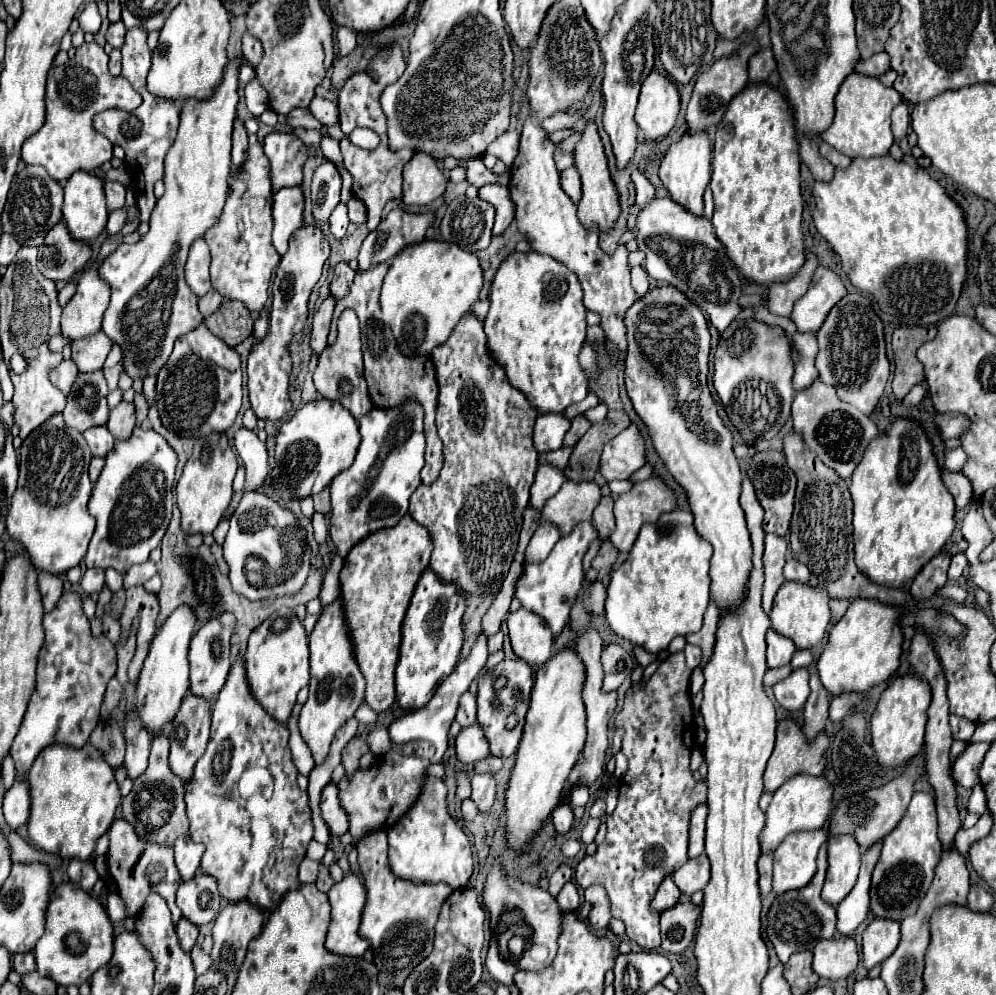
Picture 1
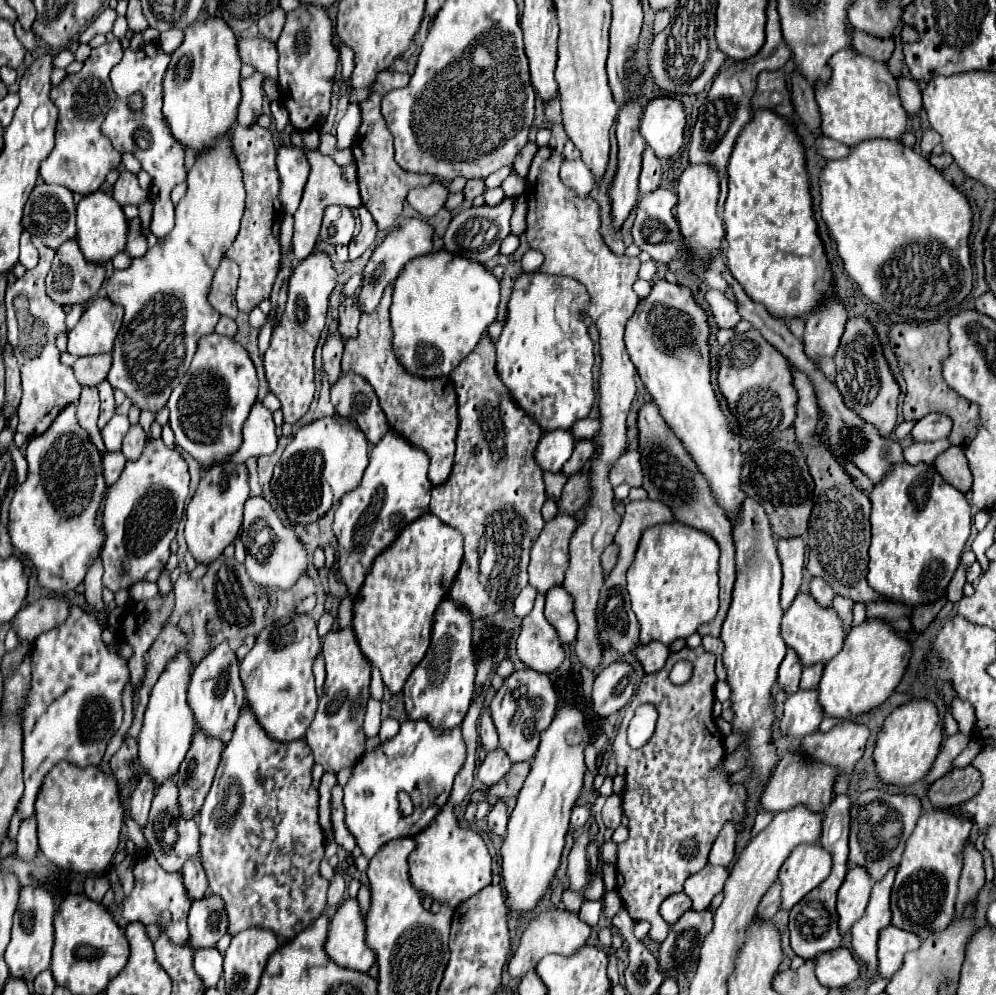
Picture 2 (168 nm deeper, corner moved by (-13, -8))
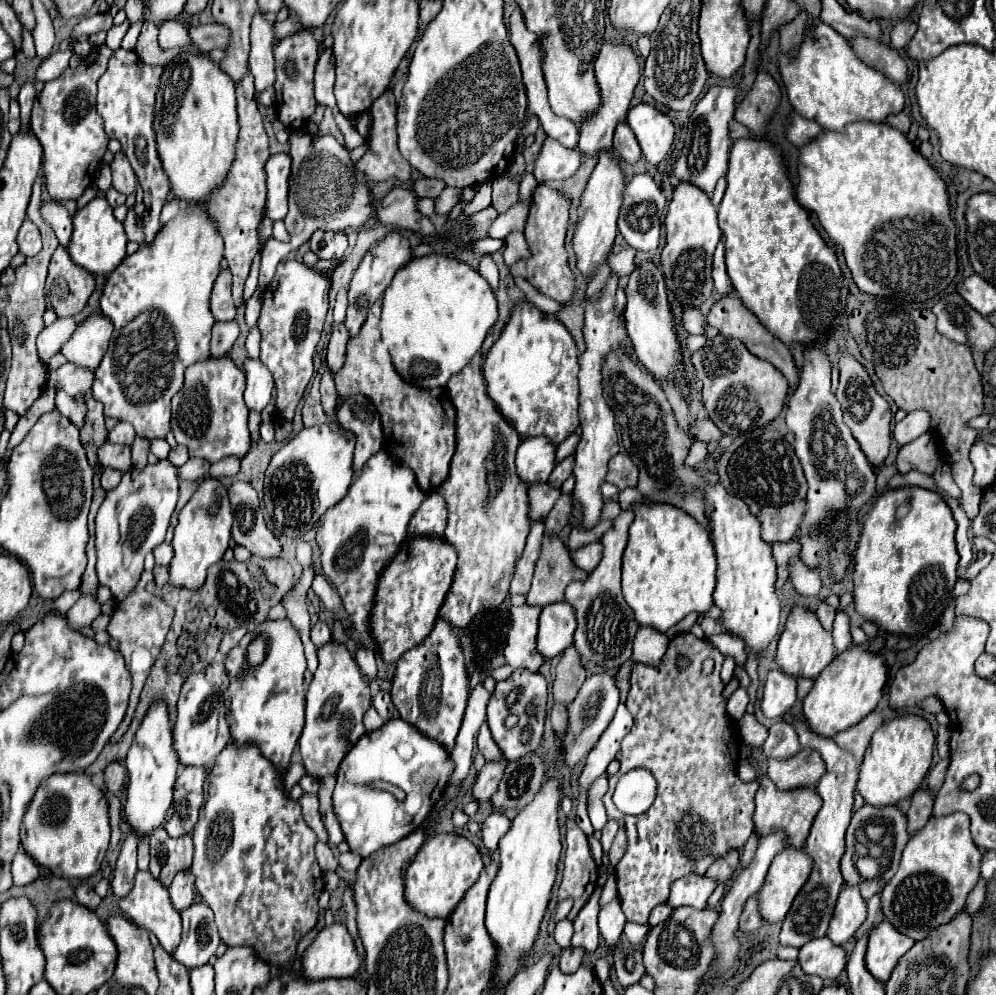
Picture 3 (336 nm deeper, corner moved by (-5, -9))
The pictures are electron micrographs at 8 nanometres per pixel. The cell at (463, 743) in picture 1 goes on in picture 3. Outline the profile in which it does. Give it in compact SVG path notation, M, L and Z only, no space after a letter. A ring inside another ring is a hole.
M498 759L498 761L488 761L482 767L482 771L478 773L476 783L474 783L474 797L478 799L478 803L490 801L490 797L496 793L496 787L504 775L506 765L508 763L504 759Z

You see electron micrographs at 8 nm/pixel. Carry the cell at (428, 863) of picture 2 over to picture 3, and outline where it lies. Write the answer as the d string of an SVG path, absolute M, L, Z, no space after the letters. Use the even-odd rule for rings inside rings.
M436 833L426 839L406 869L406 901L428 917L446 919L484 869L480 851L472 841L456 833Z

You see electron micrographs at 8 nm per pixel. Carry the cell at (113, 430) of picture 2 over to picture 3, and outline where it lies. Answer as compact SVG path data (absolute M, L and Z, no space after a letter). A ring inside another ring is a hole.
M116 423L114 429L108 433L108 441L132 445L134 435L136 435L136 433L134 433L134 427L132 427L132 425L128 425L128 423Z

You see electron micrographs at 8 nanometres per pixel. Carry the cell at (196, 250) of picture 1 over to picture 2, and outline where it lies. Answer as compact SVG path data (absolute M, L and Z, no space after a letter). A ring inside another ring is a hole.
M224 258L220 262L220 268L216 270L216 280L212 282L210 290L210 304L216 308L222 316L236 318L238 316L238 306L236 306L236 286L238 286L240 270L236 262Z

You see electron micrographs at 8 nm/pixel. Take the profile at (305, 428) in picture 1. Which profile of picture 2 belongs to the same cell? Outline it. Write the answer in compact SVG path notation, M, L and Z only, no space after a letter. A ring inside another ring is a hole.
M320 418L300 428L280 456L280 470L274 470L272 492L288 514L290 522L318 522L332 504L354 490L368 466L368 440L352 418Z

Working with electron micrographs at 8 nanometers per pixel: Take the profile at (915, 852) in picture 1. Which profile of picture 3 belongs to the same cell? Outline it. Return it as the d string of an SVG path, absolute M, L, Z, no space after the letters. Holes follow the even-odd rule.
M964 813L932 817L924 829L906 843L898 871L882 891L884 917L914 941L924 939L932 929L948 923L980 879L980 849L970 837L970 819Z

